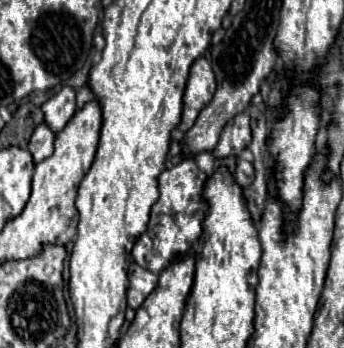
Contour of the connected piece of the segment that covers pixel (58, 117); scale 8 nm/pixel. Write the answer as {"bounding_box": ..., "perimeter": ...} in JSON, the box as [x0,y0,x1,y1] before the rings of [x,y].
{"bounding_box":[42,87,76,133],"perimeter":[[[62,87],[60,93],[56,93],[42,105],[42,111],[46,115],[46,123],[50,125],[50,129],[56,133],[62,131],[64,125],[76,113],[76,91],[72,87]]]}

